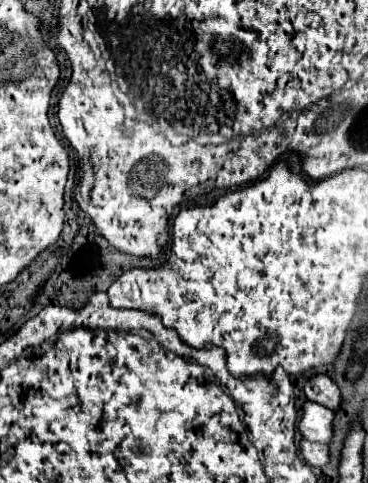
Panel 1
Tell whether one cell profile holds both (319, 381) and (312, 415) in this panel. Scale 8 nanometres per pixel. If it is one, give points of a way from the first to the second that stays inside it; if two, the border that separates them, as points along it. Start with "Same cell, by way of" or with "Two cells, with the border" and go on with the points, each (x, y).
Two cells, with the border (306, 399), (318, 402), (319, 404), (322, 404), (323, 406), (326, 406), (327, 408), (330, 408), (334, 411)

